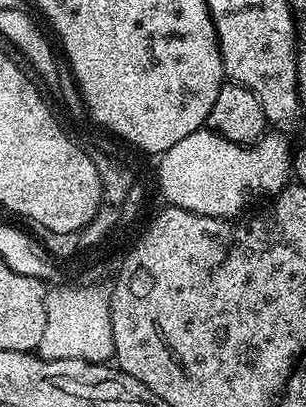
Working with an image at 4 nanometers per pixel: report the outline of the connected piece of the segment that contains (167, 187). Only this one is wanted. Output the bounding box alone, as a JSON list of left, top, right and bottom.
[159,134,290,217]

